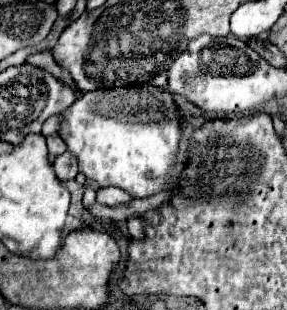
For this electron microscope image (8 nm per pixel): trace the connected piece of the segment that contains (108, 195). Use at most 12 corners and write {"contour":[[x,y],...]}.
{"contour":[[99,187],[97,201],[115,207],[129,203],[125,191]]}

